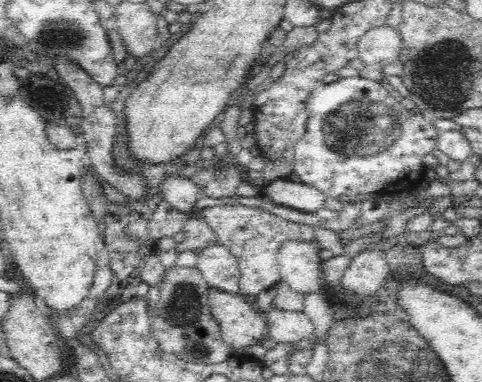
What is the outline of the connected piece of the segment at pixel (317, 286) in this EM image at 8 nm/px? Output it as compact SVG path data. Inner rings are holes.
M314 240L283 242L274 258L281 282L302 294L321 291L324 284L318 248L319 244Z

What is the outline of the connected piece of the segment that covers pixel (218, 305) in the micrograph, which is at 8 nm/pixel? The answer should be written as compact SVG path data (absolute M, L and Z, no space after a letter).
M210 288L208 301L212 315L220 321L223 339L234 355L244 356L244 350L267 339L266 317L252 300Z

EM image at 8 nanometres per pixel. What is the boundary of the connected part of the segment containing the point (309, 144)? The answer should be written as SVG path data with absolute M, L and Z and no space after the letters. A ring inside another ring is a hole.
M346 78L340 79L338 82L333 84L322 84L322 87L319 87L314 93L313 96L310 96L310 99L307 101L307 124L306 130L300 141L296 144L295 154L294 154L294 168L292 169L298 176L301 178L301 182L304 185L315 188L319 190L324 197L337 197L346 196L356 197L360 194L372 194L375 195L379 192L391 193L394 190L403 191L417 187L423 179L423 175L428 168L424 163L424 158L426 156L434 155L434 151L437 150L438 138L441 131L433 124L433 121L426 120L422 113L414 112L407 110L401 104L401 102L396 100L393 96L390 95L390 90L384 88L380 82L374 82L368 79L359 78Z

